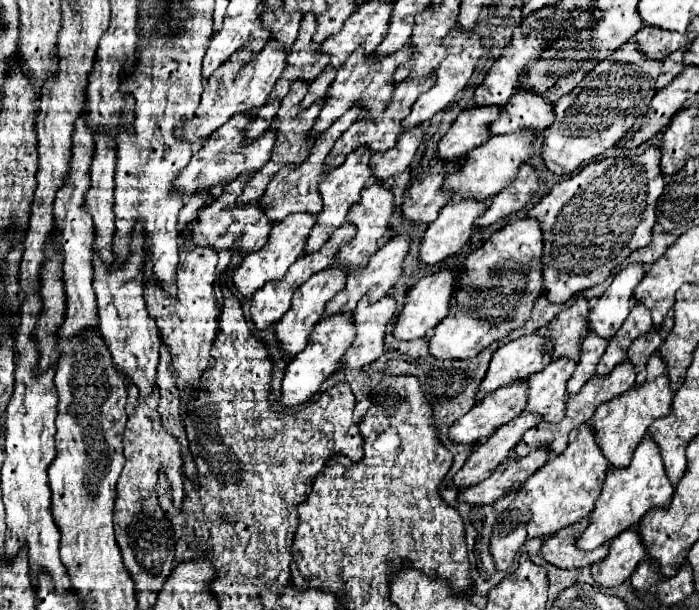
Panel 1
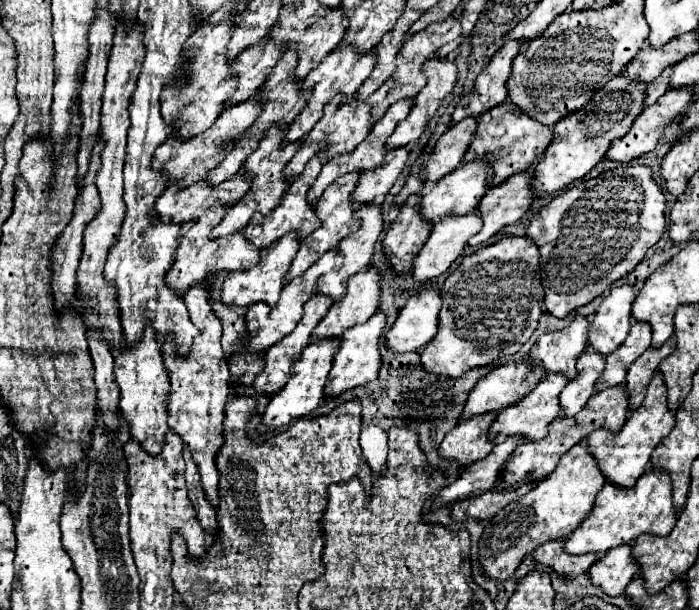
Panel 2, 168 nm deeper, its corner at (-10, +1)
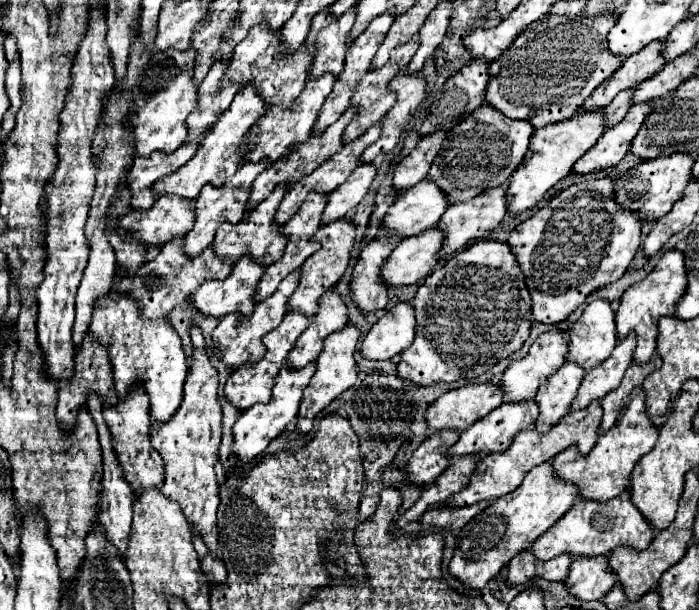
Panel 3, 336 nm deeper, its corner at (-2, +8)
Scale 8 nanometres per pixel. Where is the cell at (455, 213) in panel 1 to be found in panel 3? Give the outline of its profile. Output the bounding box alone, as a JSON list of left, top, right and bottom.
[382,228,446,286]

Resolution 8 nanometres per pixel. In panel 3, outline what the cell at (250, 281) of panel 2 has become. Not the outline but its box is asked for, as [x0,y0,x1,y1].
[192,256,266,318]

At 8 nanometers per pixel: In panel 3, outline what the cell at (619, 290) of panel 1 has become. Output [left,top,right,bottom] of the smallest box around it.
[568,300,618,370]

